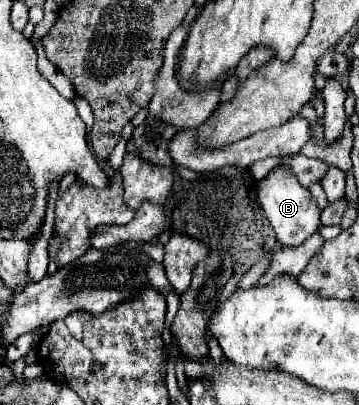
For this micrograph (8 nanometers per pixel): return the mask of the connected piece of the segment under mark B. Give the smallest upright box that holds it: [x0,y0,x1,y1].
[258,166,320,246]

